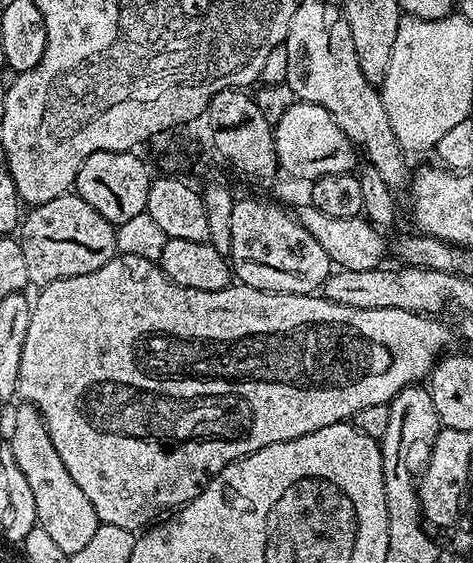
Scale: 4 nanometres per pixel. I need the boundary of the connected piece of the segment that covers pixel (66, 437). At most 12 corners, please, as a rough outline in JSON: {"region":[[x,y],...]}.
{"region":[[44,286],[17,393],[100,524],[388,405],[441,319]]}

